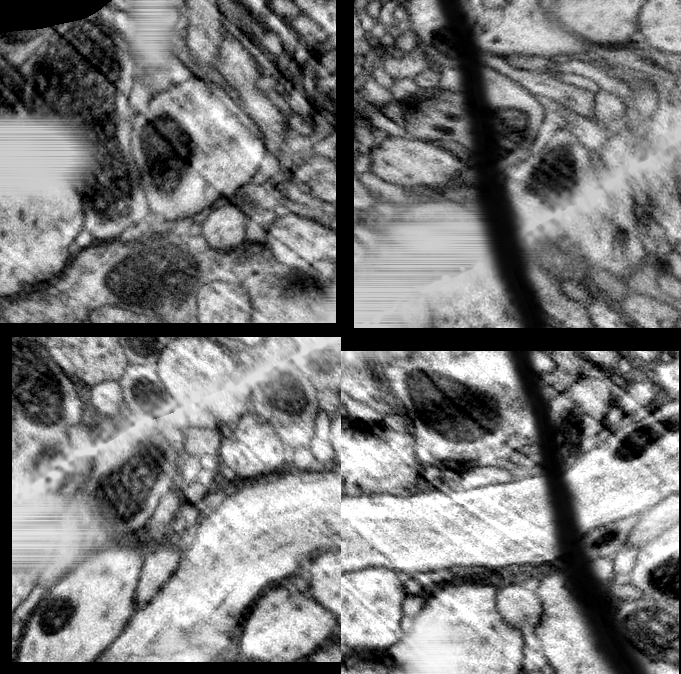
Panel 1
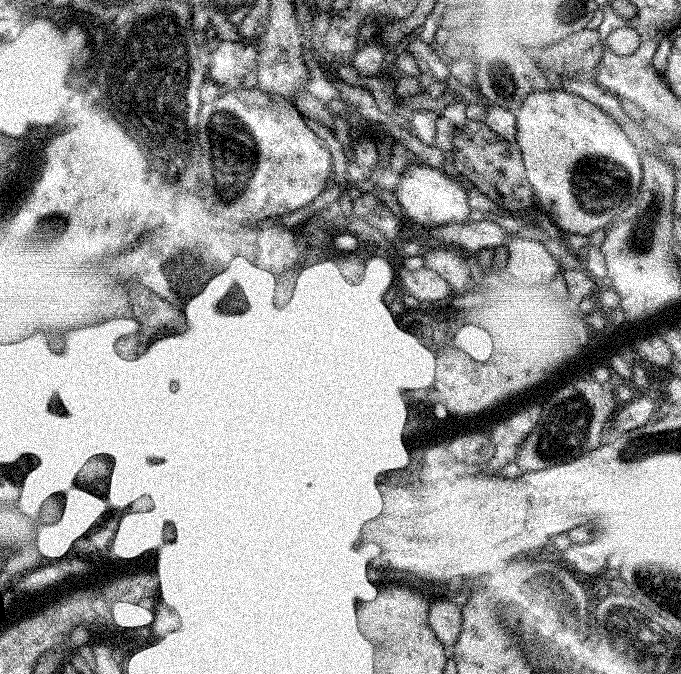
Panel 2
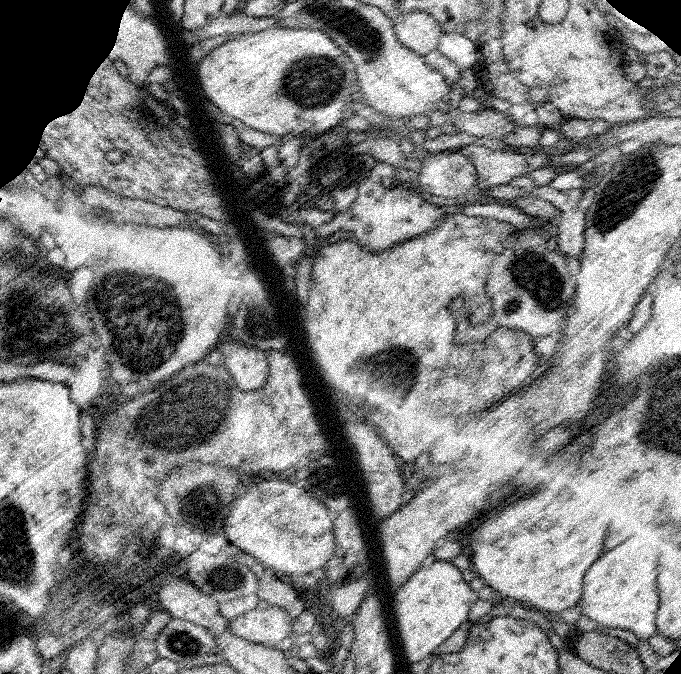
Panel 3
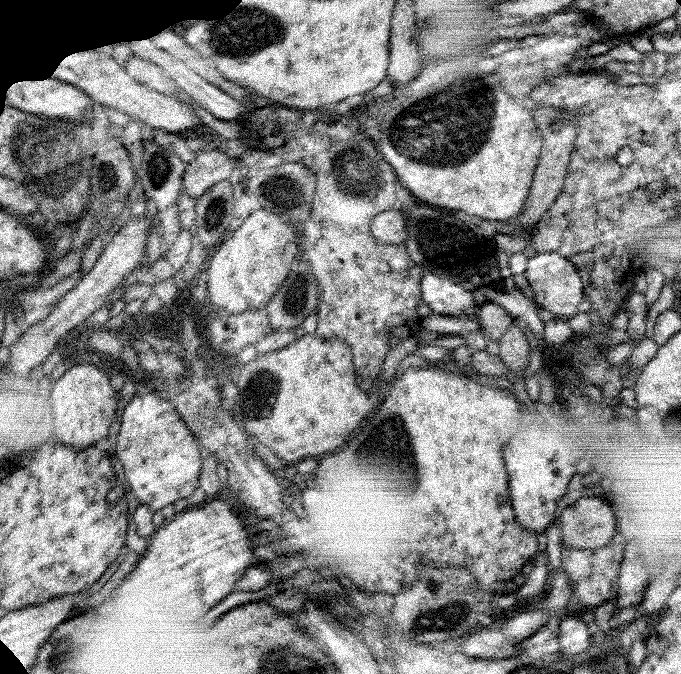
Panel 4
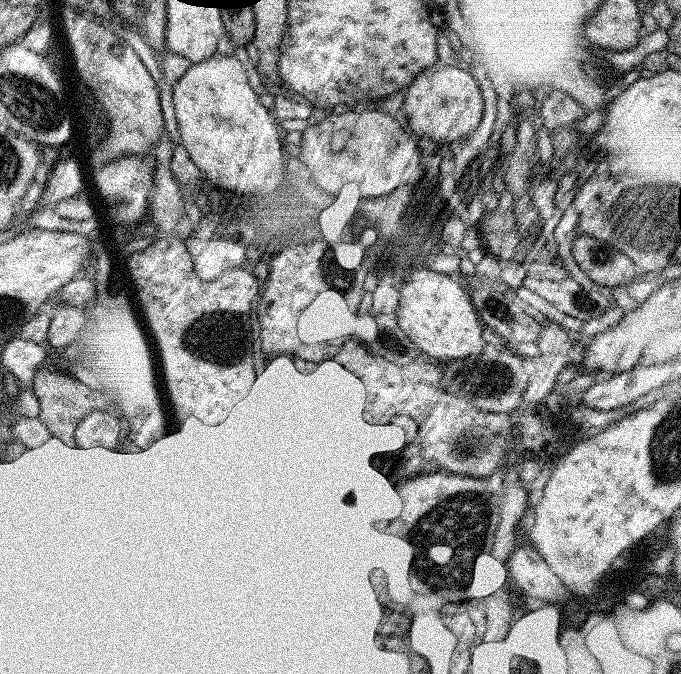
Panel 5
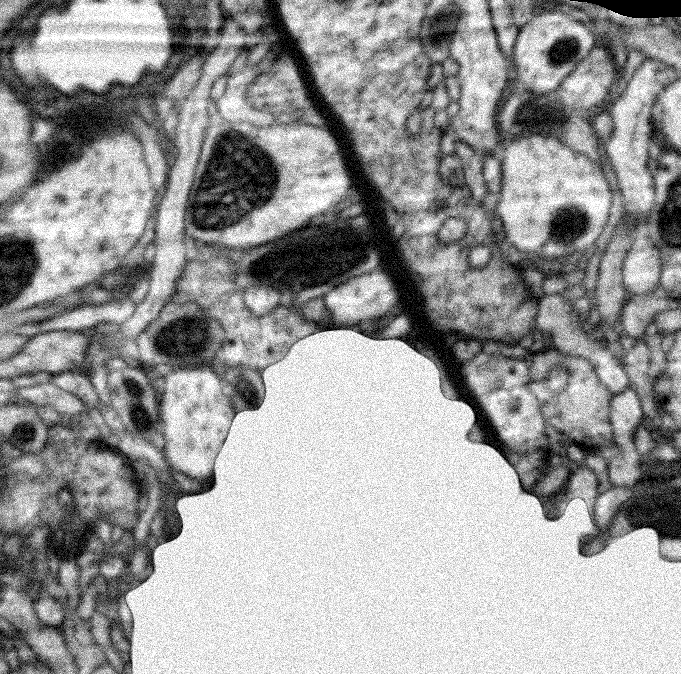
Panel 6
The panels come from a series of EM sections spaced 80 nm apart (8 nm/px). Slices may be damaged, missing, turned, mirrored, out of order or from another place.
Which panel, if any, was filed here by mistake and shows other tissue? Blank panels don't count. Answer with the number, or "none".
none

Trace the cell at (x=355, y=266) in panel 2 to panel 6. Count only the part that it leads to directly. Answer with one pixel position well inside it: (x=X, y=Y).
(x=373, y=296)

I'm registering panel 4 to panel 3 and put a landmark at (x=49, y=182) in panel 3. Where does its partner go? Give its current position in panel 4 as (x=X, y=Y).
(x=608, y=74)

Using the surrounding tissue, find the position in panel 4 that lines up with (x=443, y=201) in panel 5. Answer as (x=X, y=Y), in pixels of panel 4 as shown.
(x=145, y=342)

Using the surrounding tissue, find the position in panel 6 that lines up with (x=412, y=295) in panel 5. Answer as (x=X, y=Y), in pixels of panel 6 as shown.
(x=211, y=445)

